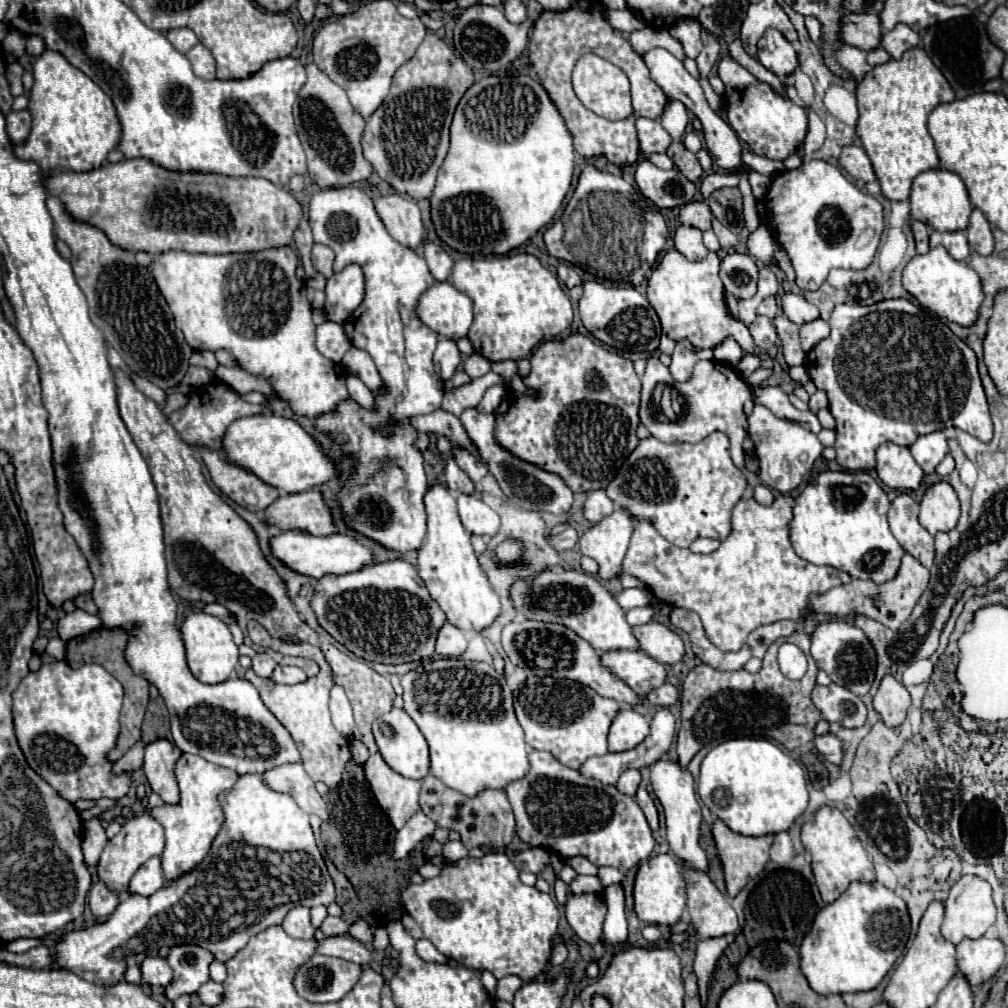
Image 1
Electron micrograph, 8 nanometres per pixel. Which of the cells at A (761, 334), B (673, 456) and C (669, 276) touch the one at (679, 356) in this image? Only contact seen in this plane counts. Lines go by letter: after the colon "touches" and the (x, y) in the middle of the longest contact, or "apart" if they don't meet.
A: apart
B: apart
C: touches (693, 345)

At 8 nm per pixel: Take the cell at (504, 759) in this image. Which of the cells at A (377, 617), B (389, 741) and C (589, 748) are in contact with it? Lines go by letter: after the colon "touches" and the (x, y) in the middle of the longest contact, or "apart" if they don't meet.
A: touches (422, 659)
B: touches (422, 735)
C: touches (518, 721)

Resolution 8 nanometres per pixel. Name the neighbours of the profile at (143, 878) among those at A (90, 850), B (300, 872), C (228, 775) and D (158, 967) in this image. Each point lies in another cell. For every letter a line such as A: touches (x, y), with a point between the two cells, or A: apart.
A: apart
B: touches (146, 896)
C: touches (161, 870)
D: apart

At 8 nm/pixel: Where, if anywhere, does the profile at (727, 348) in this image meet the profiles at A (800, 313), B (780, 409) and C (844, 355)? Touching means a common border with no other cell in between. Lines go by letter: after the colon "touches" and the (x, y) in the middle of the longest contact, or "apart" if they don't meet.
A: apart
B: apart
C: apart

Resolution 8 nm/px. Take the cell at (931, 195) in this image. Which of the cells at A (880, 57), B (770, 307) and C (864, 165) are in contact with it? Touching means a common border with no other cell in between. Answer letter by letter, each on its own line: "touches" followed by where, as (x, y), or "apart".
A: apart
B: apart
C: apart

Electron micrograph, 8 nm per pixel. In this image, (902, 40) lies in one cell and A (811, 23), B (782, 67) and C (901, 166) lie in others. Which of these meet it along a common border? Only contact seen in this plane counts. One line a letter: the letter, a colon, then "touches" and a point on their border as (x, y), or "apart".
A: apart
B: apart
C: touches (905, 51)

